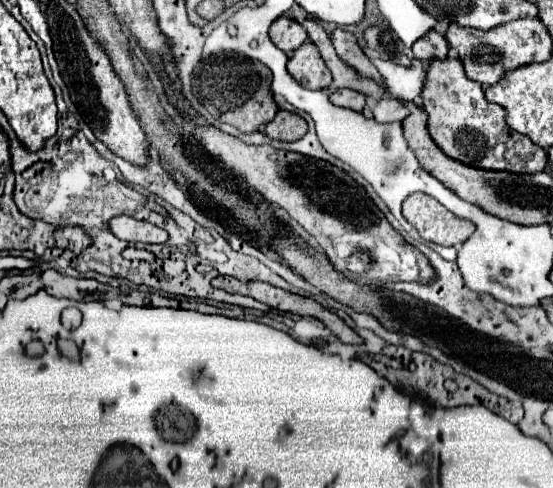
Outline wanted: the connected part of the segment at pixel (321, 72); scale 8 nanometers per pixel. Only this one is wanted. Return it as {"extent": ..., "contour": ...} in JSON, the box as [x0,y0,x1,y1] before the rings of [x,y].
{"extent":[288,41,332,89],"contour":[[[312,41],[294,51],[288,59],[288,73],[306,89],[324,89],[332,83],[332,75]]]}

